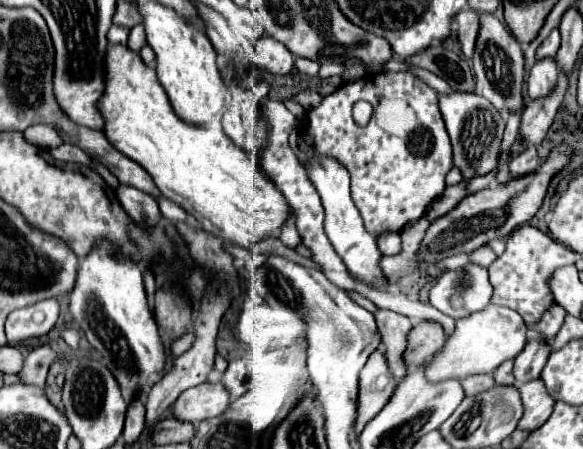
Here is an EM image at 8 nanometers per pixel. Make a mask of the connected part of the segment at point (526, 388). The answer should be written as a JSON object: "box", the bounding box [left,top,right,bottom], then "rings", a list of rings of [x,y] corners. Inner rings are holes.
{"box":[517,378,555,432],"rings":[[[535,378],[527,384],[521,384],[519,392],[521,392],[523,406],[525,406],[525,414],[519,420],[517,428],[527,430],[527,432],[537,430],[551,416],[555,400],[551,400],[551,396],[547,394],[547,388],[543,386],[541,378]]]}

